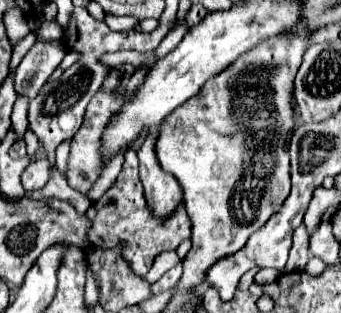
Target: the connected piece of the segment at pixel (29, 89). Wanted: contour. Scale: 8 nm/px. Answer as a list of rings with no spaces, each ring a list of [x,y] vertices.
[[[38,40],[16,68],[16,92],[36,98],[46,78],[58,68],[68,52],[64,40]]]

